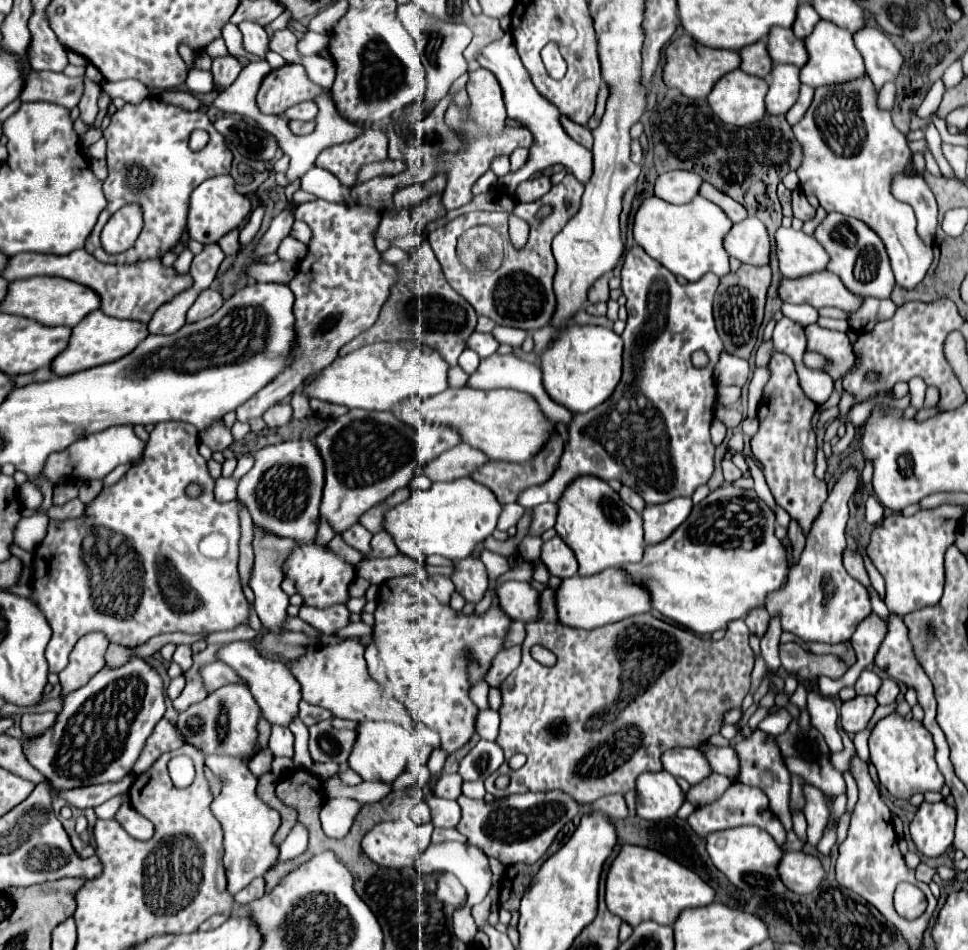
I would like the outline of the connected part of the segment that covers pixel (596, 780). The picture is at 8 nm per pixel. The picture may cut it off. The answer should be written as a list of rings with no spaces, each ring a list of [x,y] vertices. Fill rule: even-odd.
[[[545,589],[541,591],[539,595],[539,609],[543,609],[543,615],[539,615],[539,619],[535,623],[527,623],[525,625],[525,631],[527,631],[527,637],[525,637],[525,645],[523,645],[523,659],[521,659],[521,665],[515,669],[515,673],[511,673],[501,685],[501,701],[503,705],[499,707],[499,717],[501,717],[501,725],[499,725],[499,735],[495,739],[495,743],[503,749],[505,753],[505,759],[511,759],[515,753],[525,753],[527,757],[527,763],[513,771],[507,761],[493,773],[485,779],[485,789],[489,793],[493,793],[495,797],[509,797],[509,795],[515,795],[515,793],[529,793],[529,791],[553,791],[553,789],[559,789],[563,793],[569,793],[577,803],[593,803],[595,799],[599,797],[605,797],[605,795],[611,795],[611,793],[627,793],[631,789],[635,789],[635,779],[645,773],[645,771],[661,771],[661,753],[667,751],[667,749],[673,749],[673,747],[697,747],[699,743],[707,741],[709,735],[713,733],[719,733],[719,727],[721,727],[721,717],[727,709],[731,707],[741,707],[741,701],[743,697],[749,693],[749,679],[751,679],[751,669],[753,669],[753,661],[755,661],[755,655],[753,655],[753,649],[749,647],[749,629],[745,625],[743,619],[739,621],[731,621],[731,625],[727,625],[727,633],[721,641],[713,641],[713,639],[701,639],[699,635],[691,633],[689,629],[683,629],[683,627],[677,627],[677,625],[671,625],[667,621],[661,621],[661,619],[655,619],[651,613],[643,613],[643,615],[633,615],[633,617],[627,617],[623,621],[617,621],[617,623],[611,623],[611,625],[603,625],[603,627],[597,627],[593,631],[583,631],[583,629],[571,629],[571,627],[565,627],[557,621],[557,613],[555,613],[555,589]],[[635,625],[635,641],[639,643],[633,643],[637,647],[637,661],[639,661],[639,679],[627,679],[627,685],[625,681],[621,681],[619,677],[623,675],[623,665],[619,663],[619,653],[617,653],[617,643],[619,639],[627,633],[627,629]],[[533,645],[543,645],[547,647],[549,651],[555,653],[557,657],[557,663],[553,667],[543,667],[541,663],[537,663],[533,657],[531,657],[531,647]],[[499,775],[509,775],[509,785],[507,789],[497,789],[495,787],[495,779]]]

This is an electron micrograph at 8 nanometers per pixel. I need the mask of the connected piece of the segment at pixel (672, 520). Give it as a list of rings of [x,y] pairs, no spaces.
[[[677,497],[661,505],[645,505],[641,515],[645,543],[655,545],[667,539],[689,517],[691,507],[691,497]]]

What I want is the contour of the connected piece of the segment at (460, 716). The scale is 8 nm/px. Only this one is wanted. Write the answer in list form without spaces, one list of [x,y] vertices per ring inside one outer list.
[[[395,577],[385,581],[387,585],[379,587],[379,601],[375,609],[373,641],[377,647],[377,657],[381,667],[387,673],[393,695],[403,703],[413,719],[423,721],[427,727],[433,727],[441,737],[441,747],[447,753],[461,749],[471,735],[475,733],[475,713],[477,707],[469,699],[469,687],[475,679],[483,679],[495,655],[503,649],[503,637],[509,627],[509,617],[501,607],[489,609],[485,615],[459,617],[449,605],[441,605],[425,589],[425,583],[417,583],[415,577]]]

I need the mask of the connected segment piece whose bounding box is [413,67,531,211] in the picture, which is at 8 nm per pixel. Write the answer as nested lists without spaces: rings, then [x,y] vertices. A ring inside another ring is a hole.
[[[475,69],[469,71],[469,81],[467,81],[467,93],[471,99],[471,123],[469,123],[469,145],[467,149],[459,151],[459,153],[447,153],[439,159],[431,159],[425,157],[421,167],[413,167],[413,169],[427,169],[423,177],[415,177],[417,181],[427,181],[431,179],[435,173],[445,171],[447,173],[447,187],[443,191],[443,207],[447,211],[457,209],[461,205],[465,205],[467,201],[473,199],[473,185],[475,181],[489,171],[491,161],[499,155],[509,155],[513,149],[517,147],[531,147],[531,133],[527,133],[527,129],[523,127],[505,127],[505,103],[503,103],[503,93],[501,93],[501,85],[499,81],[495,81],[495,75],[487,69]]]

